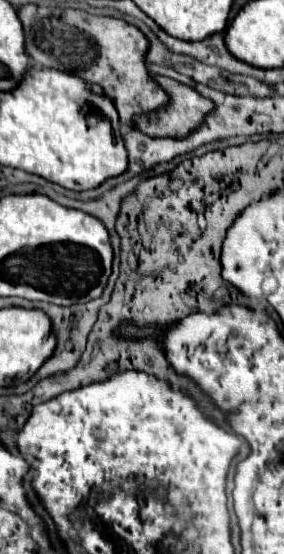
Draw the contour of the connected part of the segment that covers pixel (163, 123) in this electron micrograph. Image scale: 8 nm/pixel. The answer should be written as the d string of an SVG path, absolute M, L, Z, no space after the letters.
M156 77L156 81L170 95L170 103L160 113L150 113L148 115L150 117L150 123L144 123L144 117L140 117L136 121L136 127L140 131L144 131L146 135L150 135L150 137L178 137L178 139L184 139L192 131L196 131L206 121L206 117L214 111L214 103L210 99L202 97L194 87L184 85L184 83L178 83L178 81L168 79L168 77Z

